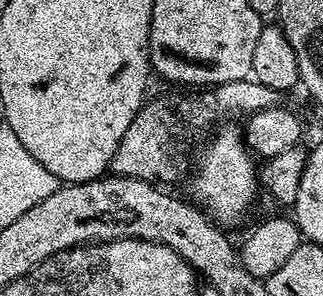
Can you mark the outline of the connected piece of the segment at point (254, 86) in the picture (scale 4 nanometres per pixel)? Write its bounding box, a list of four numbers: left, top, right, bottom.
[109,77,283,185]

